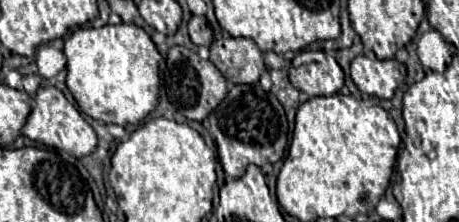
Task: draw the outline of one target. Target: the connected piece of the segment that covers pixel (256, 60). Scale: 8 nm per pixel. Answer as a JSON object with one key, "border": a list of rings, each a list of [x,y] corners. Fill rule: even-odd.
{"border":[[[219,38],[209,50],[209,60],[231,84],[257,84],[265,70],[263,52],[249,38]]]}

